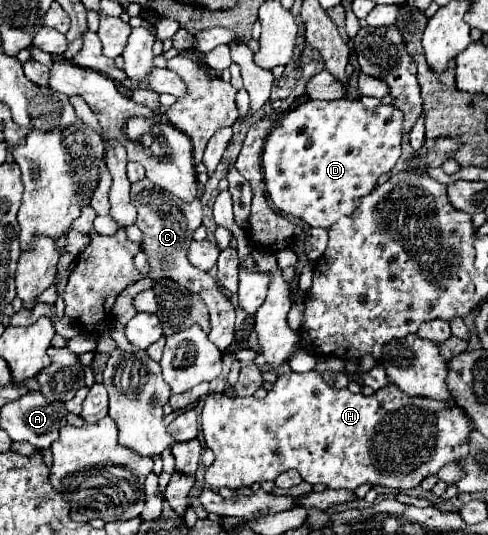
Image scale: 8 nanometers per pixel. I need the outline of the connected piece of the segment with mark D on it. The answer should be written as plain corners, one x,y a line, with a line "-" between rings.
340,98
332,102
306,100
288,110
276,126
270,130
262,150
262,170
266,194
272,204
308,226
330,228
340,216
348,216
358,206
358,200
374,190
380,176
388,174
400,158
404,114
394,108
380,104
376,108
364,108
360,100

